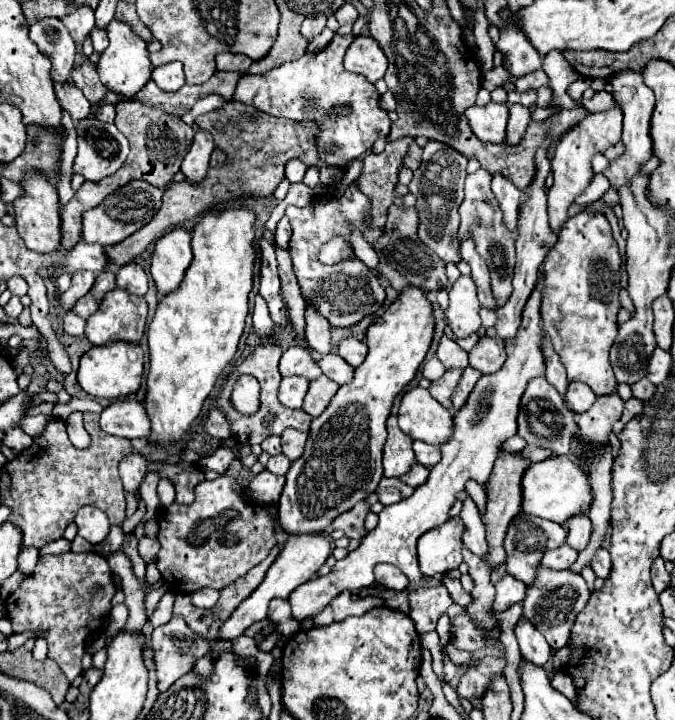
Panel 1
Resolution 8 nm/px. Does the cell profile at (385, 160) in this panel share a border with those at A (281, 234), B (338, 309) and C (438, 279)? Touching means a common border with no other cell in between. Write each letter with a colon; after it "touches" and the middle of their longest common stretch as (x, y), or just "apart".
A: apart
B: touches (371, 205)
C: touches (387, 214)

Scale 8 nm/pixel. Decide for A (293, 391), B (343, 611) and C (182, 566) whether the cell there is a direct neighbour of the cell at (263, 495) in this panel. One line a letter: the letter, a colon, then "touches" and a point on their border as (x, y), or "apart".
A: apart
B: apart
C: touches (256, 502)

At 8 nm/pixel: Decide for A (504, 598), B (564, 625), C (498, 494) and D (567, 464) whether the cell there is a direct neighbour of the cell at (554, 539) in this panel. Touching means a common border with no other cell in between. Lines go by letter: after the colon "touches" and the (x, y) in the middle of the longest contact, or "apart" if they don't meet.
A: touches (518, 579)
B: touches (534, 578)
C: touches (506, 534)
D: touches (542, 517)

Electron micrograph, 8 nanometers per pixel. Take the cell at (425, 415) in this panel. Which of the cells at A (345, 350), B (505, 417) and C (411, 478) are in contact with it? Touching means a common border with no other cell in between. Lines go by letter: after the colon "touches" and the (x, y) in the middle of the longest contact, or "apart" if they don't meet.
A: apart
B: touches (453, 431)
C: apart

